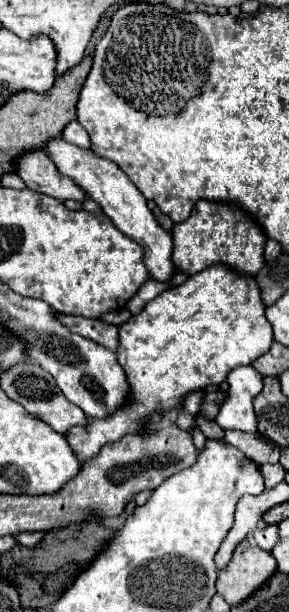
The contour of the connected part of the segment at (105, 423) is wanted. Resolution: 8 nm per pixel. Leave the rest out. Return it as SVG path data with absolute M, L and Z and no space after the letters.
M208 268L198 276L190 276L184 284L164 290L146 308L132 316L124 326L120 326L120 346L116 350L118 362L126 370L130 396L122 408L118 408L108 418L88 420L86 426L74 426L64 436L74 450L76 458L84 464L94 458L104 444L116 442L126 434L140 434L148 430L148 424L158 424L164 414L172 408L182 408L184 398L192 392L204 390L214 382L224 382L236 366L252 366L254 360L264 356L272 346L272 328L264 316L262 300L258 296L258 286L252 276L238 276L230 268Z

